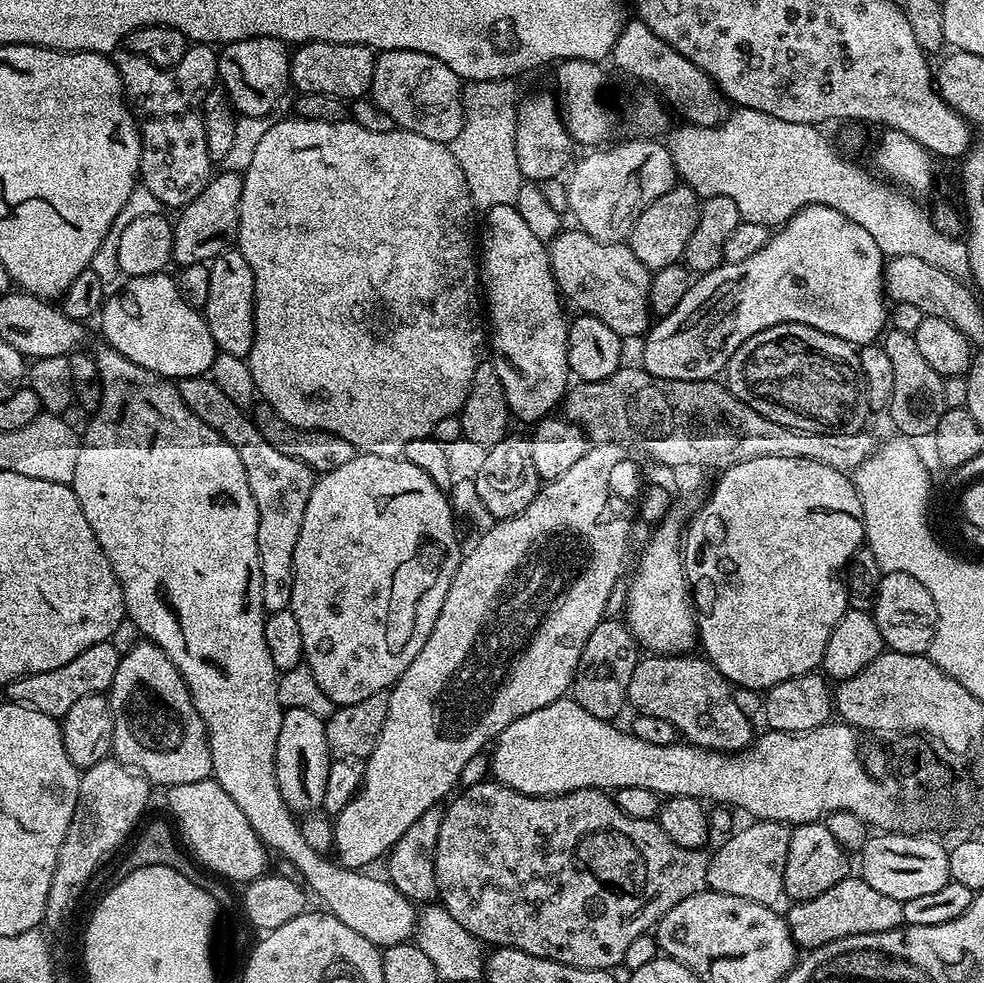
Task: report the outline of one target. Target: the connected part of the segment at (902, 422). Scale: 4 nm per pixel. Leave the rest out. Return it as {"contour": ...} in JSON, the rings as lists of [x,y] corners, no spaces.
{"contour":[[[892,328],[883,333],[882,343],[894,369],[894,398],[890,398],[887,415],[892,415],[892,424],[900,431],[897,433],[901,437],[931,437],[932,431],[938,426],[938,418],[942,418],[945,409],[942,398],[944,377],[926,363],[925,356],[918,351],[918,342],[913,333]]]}

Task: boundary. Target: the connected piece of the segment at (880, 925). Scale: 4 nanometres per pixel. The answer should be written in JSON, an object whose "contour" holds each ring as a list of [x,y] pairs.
{"contour":[[[856,874],[830,886],[830,890],[818,894],[818,898],[797,900],[791,907],[786,912],[788,929],[792,943],[800,950],[821,948],[823,944],[829,944],[838,938],[850,938],[858,934],[882,934],[904,924],[901,901],[874,890],[874,886],[870,886]]]}

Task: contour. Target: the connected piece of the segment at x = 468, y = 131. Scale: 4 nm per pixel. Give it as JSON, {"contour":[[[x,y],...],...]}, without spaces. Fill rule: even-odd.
{"contour":[[[511,79],[506,80],[470,80],[463,85],[464,125],[458,130],[458,138],[450,145],[458,166],[462,166],[462,178],[466,178],[468,193],[477,209],[487,210],[494,206],[515,204],[522,177],[518,170],[516,153],[516,106],[518,95]]]}

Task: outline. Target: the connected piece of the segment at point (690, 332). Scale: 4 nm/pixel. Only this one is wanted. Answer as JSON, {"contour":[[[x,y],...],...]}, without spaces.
{"contour":[[[808,204],[779,225],[769,235],[766,246],[762,246],[758,254],[750,254],[746,262],[721,263],[720,267],[697,275],[689,283],[682,302],[678,302],[670,314],[659,317],[643,337],[642,367],[660,380],[710,380],[727,369],[734,350],[738,350],[746,338],[775,324],[814,326],[853,346],[879,341],[890,320],[884,291],[885,263],[878,242],[874,242],[858,222],[850,222],[846,214],[838,214],[838,210],[830,206]]]}

